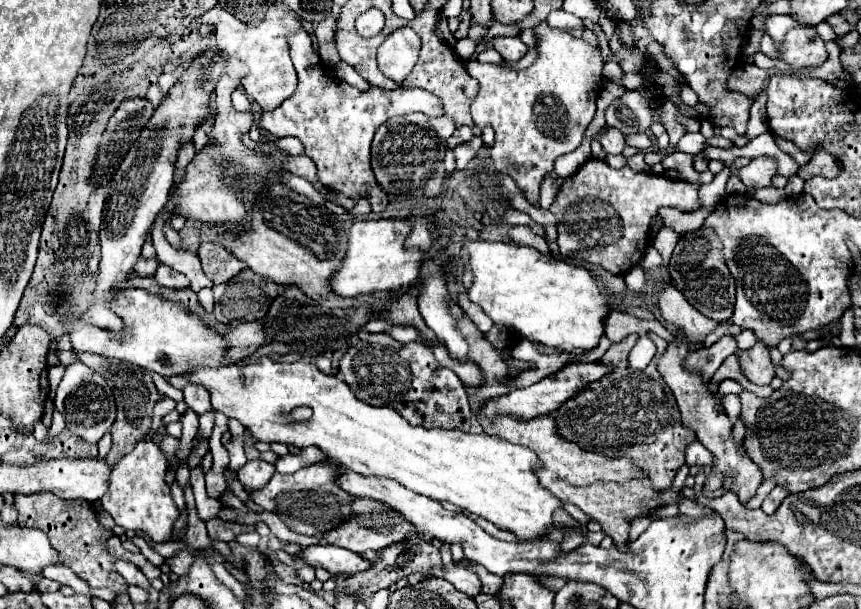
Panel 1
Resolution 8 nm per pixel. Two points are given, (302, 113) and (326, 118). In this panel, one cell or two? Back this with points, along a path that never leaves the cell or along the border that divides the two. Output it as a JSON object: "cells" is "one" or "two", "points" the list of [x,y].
{"cells":"one","points":[[302,123]]}

